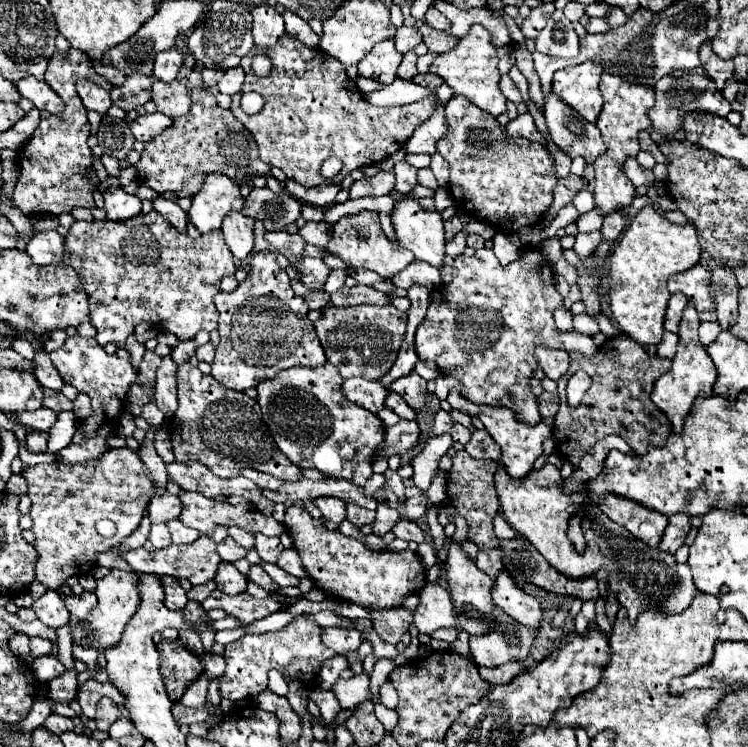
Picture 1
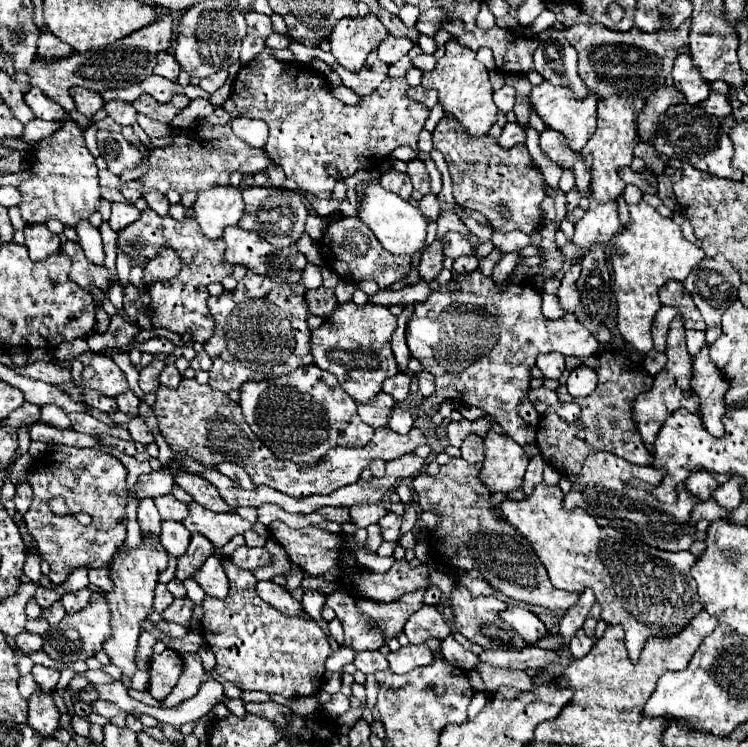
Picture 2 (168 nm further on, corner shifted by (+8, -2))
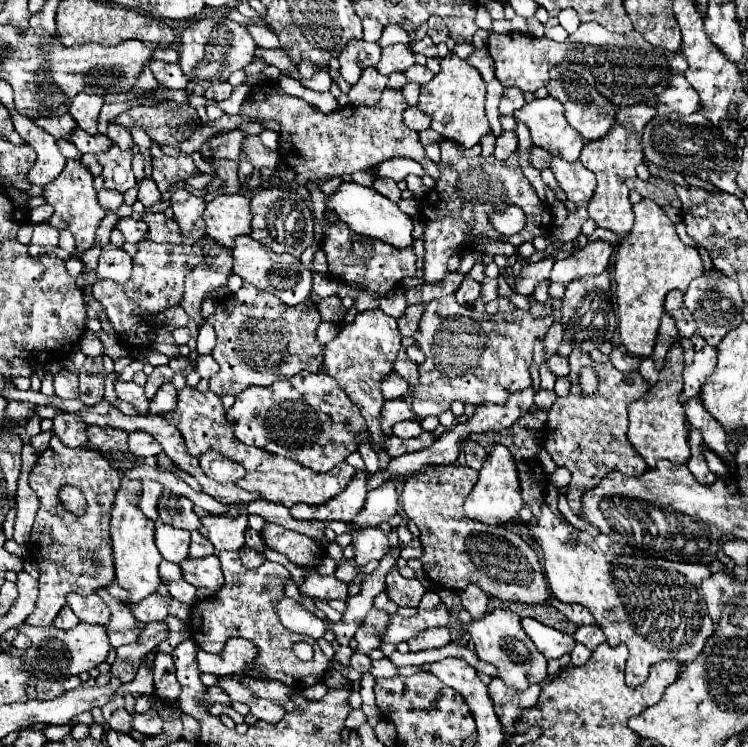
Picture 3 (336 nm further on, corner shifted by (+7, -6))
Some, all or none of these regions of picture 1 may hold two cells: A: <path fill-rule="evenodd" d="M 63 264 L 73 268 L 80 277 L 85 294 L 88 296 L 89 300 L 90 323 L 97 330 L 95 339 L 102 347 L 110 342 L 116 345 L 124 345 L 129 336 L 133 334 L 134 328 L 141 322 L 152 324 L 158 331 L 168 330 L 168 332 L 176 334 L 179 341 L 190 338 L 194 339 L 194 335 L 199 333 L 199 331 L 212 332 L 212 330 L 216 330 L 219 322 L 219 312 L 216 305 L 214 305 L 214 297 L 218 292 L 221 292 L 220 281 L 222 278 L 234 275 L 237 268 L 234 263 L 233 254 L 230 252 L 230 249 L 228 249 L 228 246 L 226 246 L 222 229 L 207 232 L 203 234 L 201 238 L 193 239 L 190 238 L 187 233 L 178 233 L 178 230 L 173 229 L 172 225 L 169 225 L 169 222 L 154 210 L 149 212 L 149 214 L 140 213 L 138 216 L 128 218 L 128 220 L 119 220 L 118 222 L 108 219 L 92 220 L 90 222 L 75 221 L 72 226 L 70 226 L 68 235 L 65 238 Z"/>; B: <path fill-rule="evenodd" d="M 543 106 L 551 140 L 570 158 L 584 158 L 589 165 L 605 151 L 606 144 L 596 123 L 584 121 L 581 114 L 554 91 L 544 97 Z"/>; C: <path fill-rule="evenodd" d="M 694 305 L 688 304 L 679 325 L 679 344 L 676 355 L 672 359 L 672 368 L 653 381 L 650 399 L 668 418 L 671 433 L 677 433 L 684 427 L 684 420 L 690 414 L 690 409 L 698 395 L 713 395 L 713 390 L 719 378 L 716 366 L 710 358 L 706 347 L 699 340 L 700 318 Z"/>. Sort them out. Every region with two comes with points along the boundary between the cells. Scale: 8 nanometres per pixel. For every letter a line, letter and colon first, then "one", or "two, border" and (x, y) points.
A: one
B: one
C: one

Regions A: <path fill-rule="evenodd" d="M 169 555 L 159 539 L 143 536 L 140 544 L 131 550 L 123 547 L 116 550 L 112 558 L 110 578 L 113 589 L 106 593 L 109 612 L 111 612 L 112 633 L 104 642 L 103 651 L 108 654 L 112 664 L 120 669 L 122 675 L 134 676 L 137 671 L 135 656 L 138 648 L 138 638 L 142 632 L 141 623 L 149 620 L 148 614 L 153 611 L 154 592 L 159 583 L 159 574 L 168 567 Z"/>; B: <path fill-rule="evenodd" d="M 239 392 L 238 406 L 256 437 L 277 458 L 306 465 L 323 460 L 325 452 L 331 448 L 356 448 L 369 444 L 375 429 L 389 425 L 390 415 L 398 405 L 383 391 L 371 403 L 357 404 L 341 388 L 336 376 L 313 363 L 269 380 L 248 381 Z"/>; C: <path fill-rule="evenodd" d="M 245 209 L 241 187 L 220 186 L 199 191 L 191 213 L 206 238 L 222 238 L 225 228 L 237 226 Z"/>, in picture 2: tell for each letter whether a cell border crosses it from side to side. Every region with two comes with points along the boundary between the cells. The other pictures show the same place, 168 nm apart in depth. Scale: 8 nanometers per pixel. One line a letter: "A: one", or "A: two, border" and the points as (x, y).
A: one
B: two, border (357, 404), (356, 411), (359, 417), (374, 429)
C: one

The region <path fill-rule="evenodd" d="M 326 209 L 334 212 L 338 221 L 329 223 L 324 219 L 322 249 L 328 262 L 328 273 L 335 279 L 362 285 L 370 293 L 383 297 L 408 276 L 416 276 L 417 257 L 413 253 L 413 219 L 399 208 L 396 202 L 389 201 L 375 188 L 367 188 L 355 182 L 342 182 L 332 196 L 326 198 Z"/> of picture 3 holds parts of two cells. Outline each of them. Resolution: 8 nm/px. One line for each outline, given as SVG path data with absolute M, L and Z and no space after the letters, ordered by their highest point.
M342 182L335 193L326 198L326 209L334 212L338 221L349 225L349 229L356 234L376 238L397 250L413 247L413 219L396 202L389 201L375 188L367 188L355 182Z
M324 219L322 249L325 252L328 262L328 273L335 279L347 283L357 283L362 285L370 293L383 297L388 295L395 287L408 276L416 276L415 263L417 257L413 253L412 247L405 250L397 250L389 244L356 234L349 229L349 225L337 221L329 223Z

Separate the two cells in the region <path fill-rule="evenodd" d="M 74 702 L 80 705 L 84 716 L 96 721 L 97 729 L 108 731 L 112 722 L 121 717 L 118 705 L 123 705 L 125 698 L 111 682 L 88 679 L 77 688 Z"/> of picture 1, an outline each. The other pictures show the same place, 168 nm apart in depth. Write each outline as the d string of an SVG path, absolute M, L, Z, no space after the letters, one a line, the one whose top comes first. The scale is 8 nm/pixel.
M88 679L84 684L77 688L75 703L80 705L84 716L93 718L95 706L100 698L110 698L115 704L124 704L125 698L111 682L100 683L97 680Z
M104 697L98 700L95 706L95 715L93 719L96 721L97 729L100 731L108 731L112 722L121 717L118 705L110 698Z

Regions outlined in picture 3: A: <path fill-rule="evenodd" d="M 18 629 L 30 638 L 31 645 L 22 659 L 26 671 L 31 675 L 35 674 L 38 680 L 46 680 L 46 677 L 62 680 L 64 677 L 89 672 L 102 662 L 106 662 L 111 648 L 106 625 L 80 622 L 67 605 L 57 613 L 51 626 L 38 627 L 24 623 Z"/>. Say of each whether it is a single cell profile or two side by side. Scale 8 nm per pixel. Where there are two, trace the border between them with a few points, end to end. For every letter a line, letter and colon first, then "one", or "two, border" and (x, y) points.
A: two, border (79, 620), (71, 628), (51, 625)

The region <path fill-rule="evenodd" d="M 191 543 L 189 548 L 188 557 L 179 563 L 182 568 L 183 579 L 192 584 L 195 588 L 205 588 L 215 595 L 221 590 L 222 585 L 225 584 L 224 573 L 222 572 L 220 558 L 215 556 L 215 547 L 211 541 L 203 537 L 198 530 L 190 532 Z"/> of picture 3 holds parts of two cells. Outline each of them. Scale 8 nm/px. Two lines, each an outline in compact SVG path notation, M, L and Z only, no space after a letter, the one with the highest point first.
M198 530L190 532L191 543L188 553L190 560L199 560L205 558L205 556L215 555L215 547L211 544L211 541L203 537Z
M215 555L199 560L190 560L187 557L179 566L182 568L183 579L195 588L205 588L215 595L225 584L220 558Z

